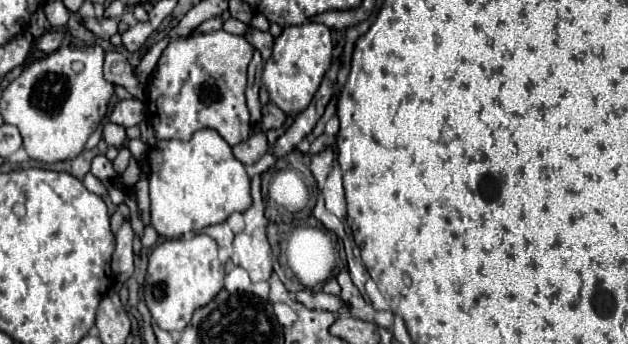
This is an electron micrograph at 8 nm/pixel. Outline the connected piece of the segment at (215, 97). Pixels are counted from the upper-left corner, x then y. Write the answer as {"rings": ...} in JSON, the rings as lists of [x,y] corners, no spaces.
{"rings":[[[223,29],[171,41],[163,51],[155,75],[147,87],[147,121],[155,127],[157,139],[187,141],[195,131],[203,127],[215,129],[229,145],[247,139],[251,131],[251,121],[245,103],[245,85],[247,85],[247,65],[251,57],[253,57],[253,45],[245,37],[231,35]]]}

